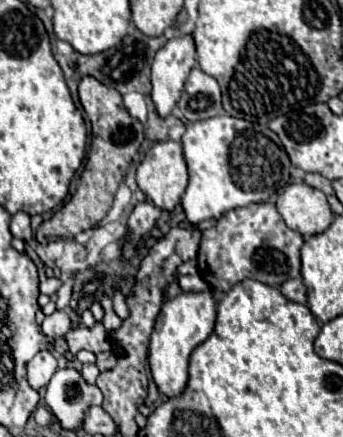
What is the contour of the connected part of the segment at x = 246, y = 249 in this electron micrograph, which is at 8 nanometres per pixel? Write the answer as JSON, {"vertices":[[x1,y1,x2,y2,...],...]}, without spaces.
{"vertices":[[261,202,249,204,245,208,233,208,221,216,213,228,203,230,197,256,199,274,211,288,223,292,229,292,237,282,245,278,259,280,269,286,281,286,281,282,289,278,299,278,301,244,301,234,287,228,275,204]]}

